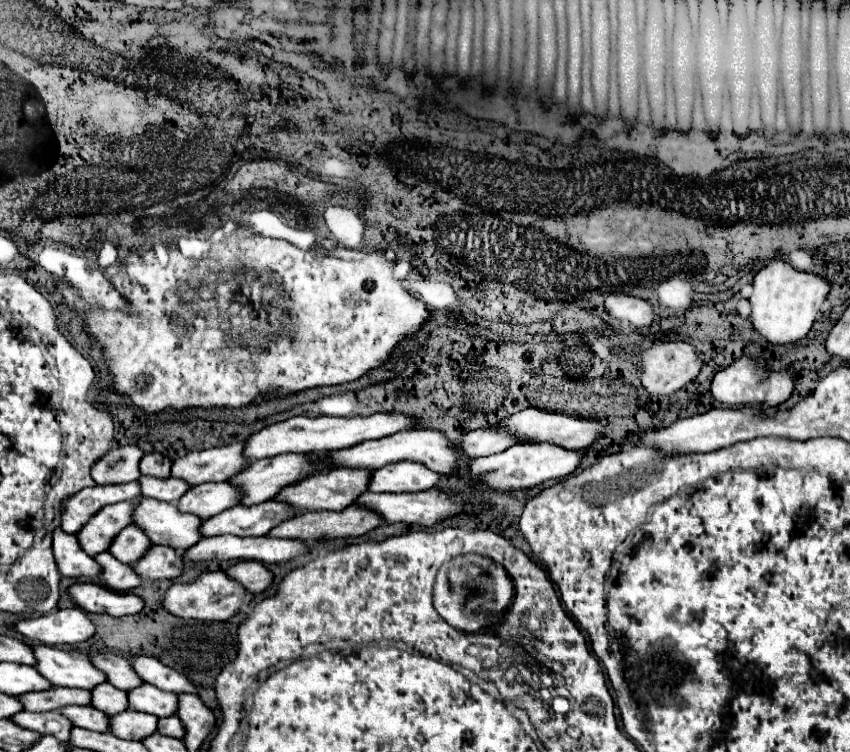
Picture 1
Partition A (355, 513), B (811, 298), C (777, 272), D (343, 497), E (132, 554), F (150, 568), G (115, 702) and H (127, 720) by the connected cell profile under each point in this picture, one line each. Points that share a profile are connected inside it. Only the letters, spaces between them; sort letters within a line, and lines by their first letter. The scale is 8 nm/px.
A
B C
D
E
F
G
H

